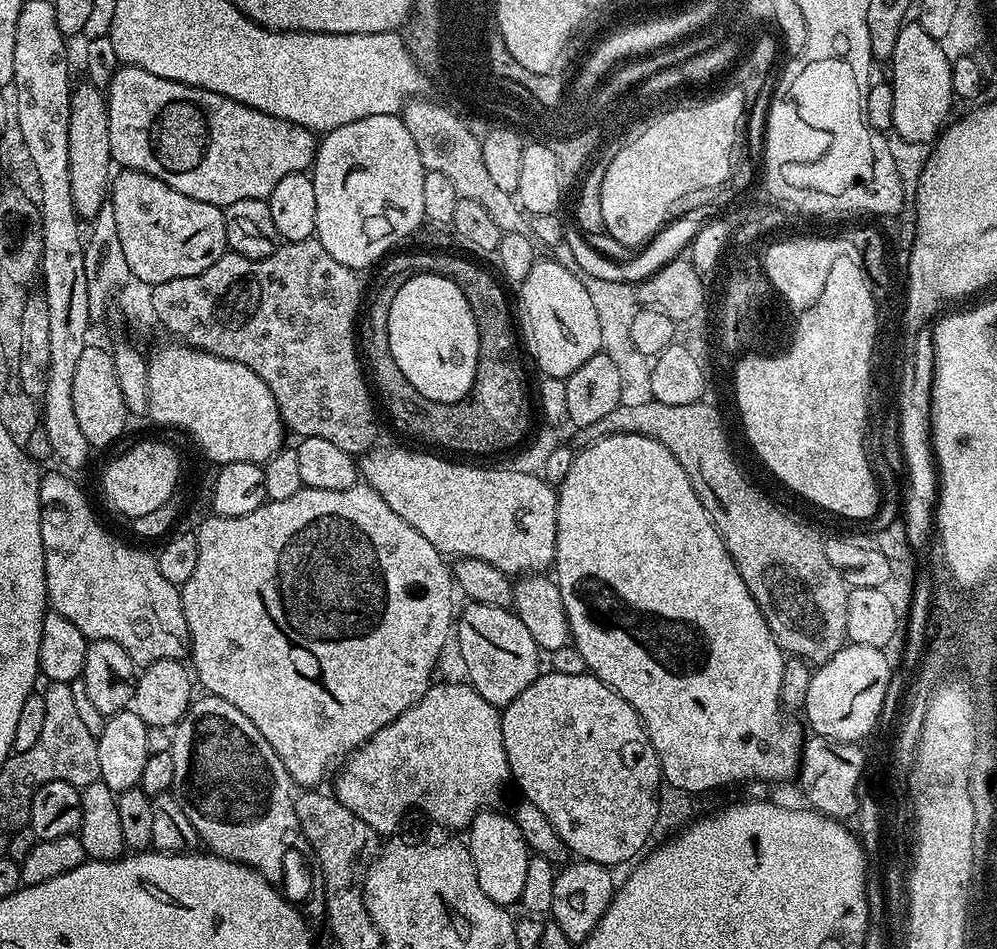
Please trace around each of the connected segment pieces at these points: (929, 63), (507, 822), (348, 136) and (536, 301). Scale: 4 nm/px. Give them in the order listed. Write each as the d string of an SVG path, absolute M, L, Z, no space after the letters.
M906 22L898 30L898 42L894 42L890 61L890 83L894 94L891 131L907 143L928 144L935 141L949 119L948 110L954 101L954 64L950 58L948 61L944 46L941 41L926 34L919 22Z
M492 810L481 811L473 818L467 829L466 847L472 853L472 863L476 866L478 886L482 886L484 893L501 906L512 906L524 895L526 870L530 859L530 849L520 833L515 819L511 815L499 816Z
M374 114L370 118L358 118L358 122L338 126L319 141L316 158L310 169L312 185L314 186L314 206L316 207L315 239L319 240L322 247L334 258L338 258L338 262L342 262L342 266L347 268L363 270L363 268L370 267L375 260L378 260L377 262L383 261L393 251L391 248L395 244L402 243L419 224L425 223L424 207L422 206L422 178L425 171L422 158L418 154L418 146L414 146L414 138L410 138L410 130L406 130L403 119L399 115Z
M537 259L536 265L518 288L519 333L523 337L527 355L531 363L536 363L544 371L545 377L562 381L567 381L579 368L586 366L590 358L602 352L602 327L599 326L593 299L587 293L583 279L571 267L568 268L556 260Z

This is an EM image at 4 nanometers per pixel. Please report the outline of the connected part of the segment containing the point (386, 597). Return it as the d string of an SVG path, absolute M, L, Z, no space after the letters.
M358 482L350 490L314 490L313 488L303 487L298 494L294 494L294 498L268 500L262 506L258 506L258 510L254 510L250 514L242 514L241 516L208 514L208 517L201 522L200 528L197 527L195 529L195 534L198 542L198 563L194 566L194 574L190 574L190 578L180 588L180 601L182 602L182 610L186 614L186 626L188 627L188 638L190 641L190 661L192 660L193 665L191 664L191 667L194 669L195 679L198 681L199 687L200 684L204 687L203 691L207 695L222 698L226 702L230 702L230 706L238 706L238 710L242 710L242 714L246 714L246 718L250 718L250 722L254 722L254 726L258 726L258 734L262 734L262 738L266 738L266 742L270 742L270 746L274 746L278 758L282 758L282 766L286 766L293 785L319 785L316 783L327 774L328 767L339 756L345 755L344 757L347 757L349 754L363 748L365 742L371 736L378 734L378 730L382 730L387 724L391 724L396 717L401 716L407 708L414 706L427 694L434 680L432 667L435 666L436 659L440 656L440 651L447 644L450 644L450 637L454 632L454 612L452 616L454 572L450 567L449 561L445 559L441 552L434 546L430 546L430 542L426 542L426 538L422 538L422 534L418 534L418 530L414 530L414 526L402 522L402 518L398 518L398 514L394 514L394 510L390 510L390 506L386 506L386 502L382 502L380 495L373 488L369 488L367 483Z

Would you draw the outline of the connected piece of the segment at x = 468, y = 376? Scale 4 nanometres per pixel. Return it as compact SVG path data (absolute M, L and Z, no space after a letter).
M428 276L423 281L413 281L410 290L396 297L396 308L388 317L392 319L392 352L396 352L400 368L408 372L408 380L412 380L420 392L428 392L428 396L436 396L436 400L456 400L456 396L472 384L472 364L476 364L476 328L472 328L472 316L468 316L466 296L456 286Z

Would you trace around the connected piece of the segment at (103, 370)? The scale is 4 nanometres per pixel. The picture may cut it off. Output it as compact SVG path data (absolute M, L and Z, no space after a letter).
M96 342L89 343L78 358L78 367L74 370L74 414L78 417L78 426L86 434L86 442L93 449L104 448L112 444L124 432L130 421L130 413L122 398L122 389L118 386L118 374L114 374L112 352L99 348Z

